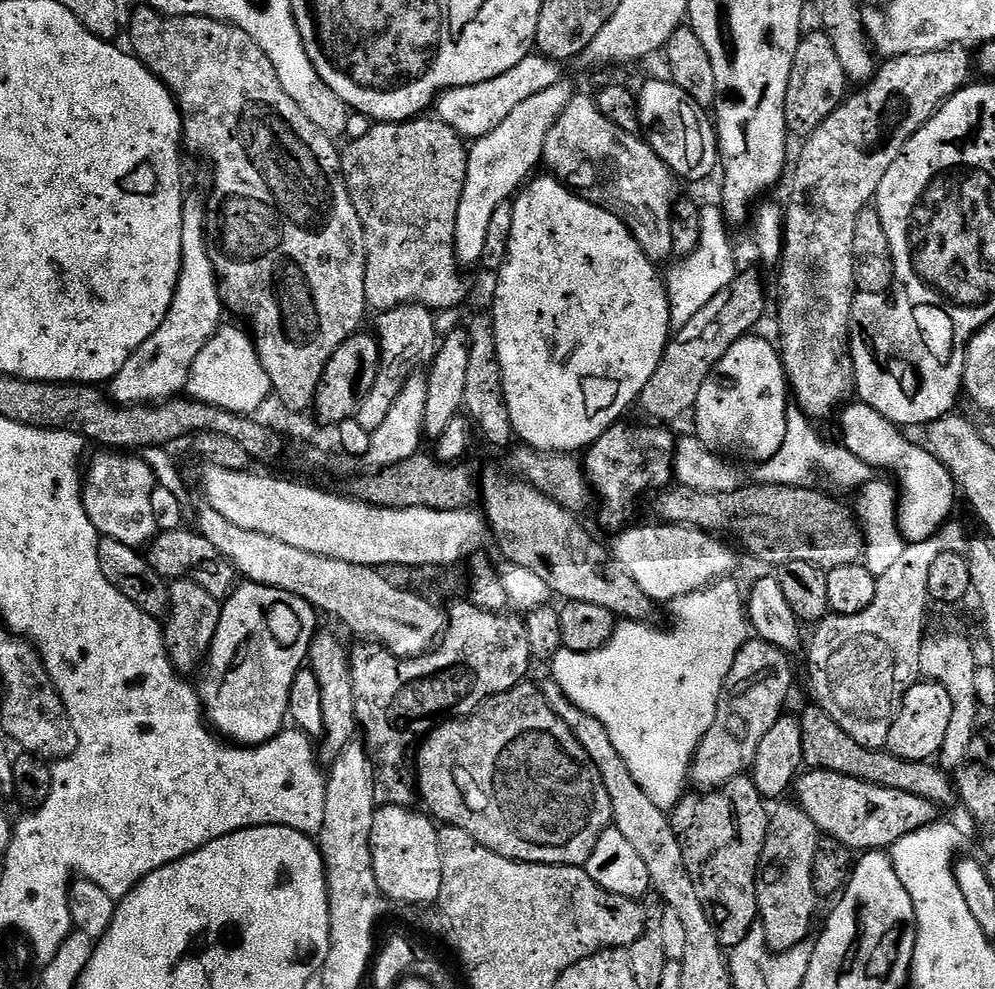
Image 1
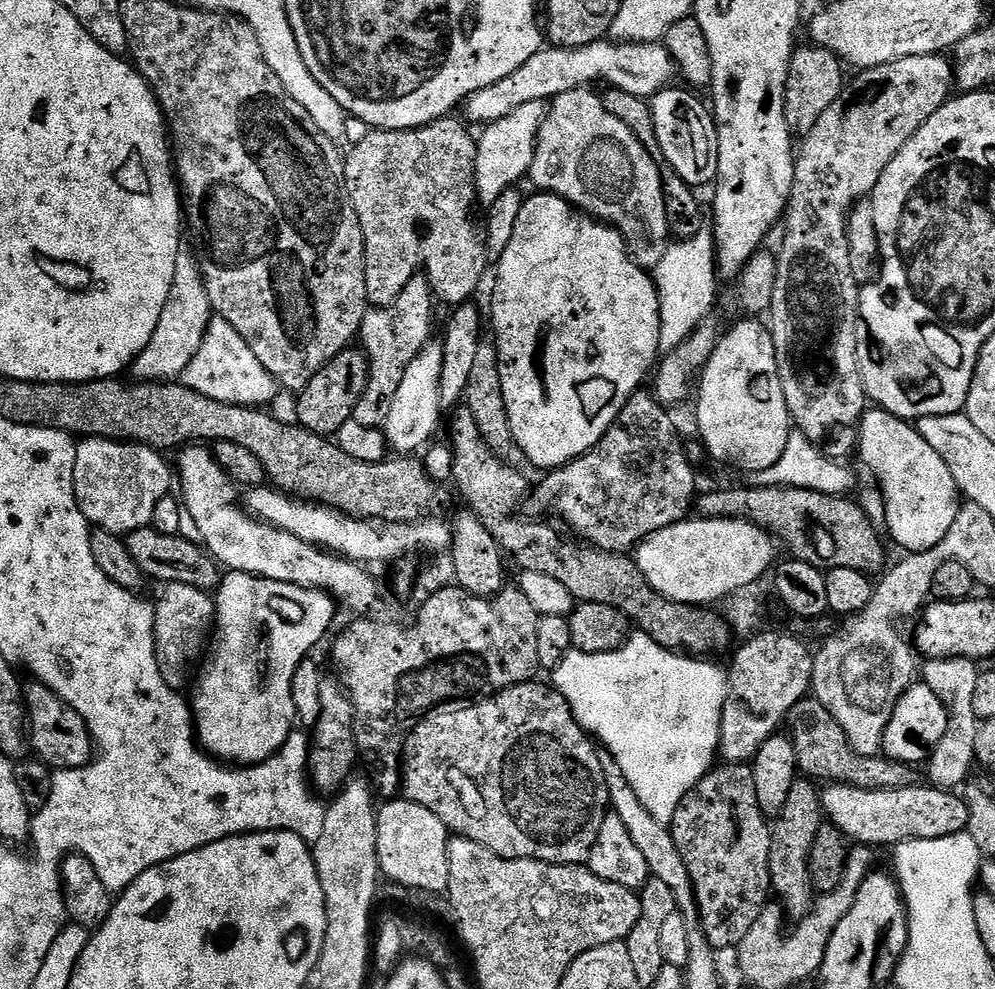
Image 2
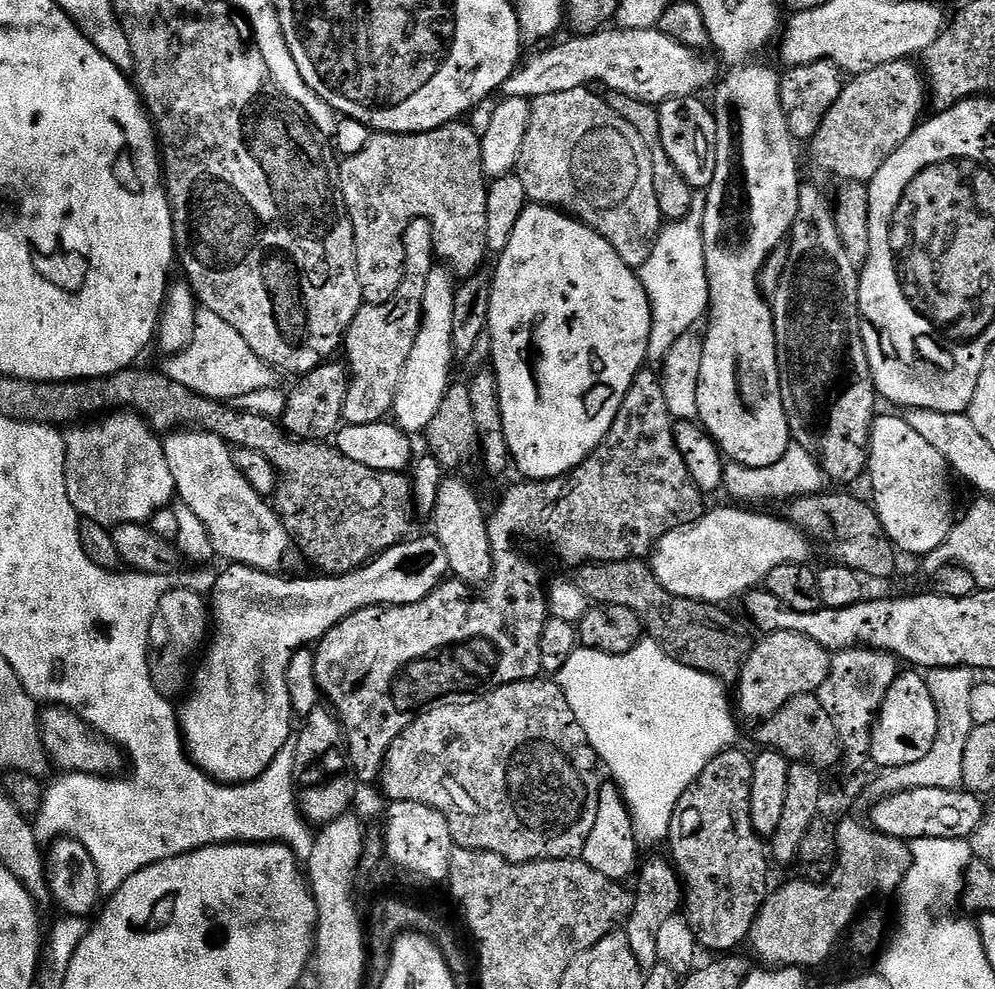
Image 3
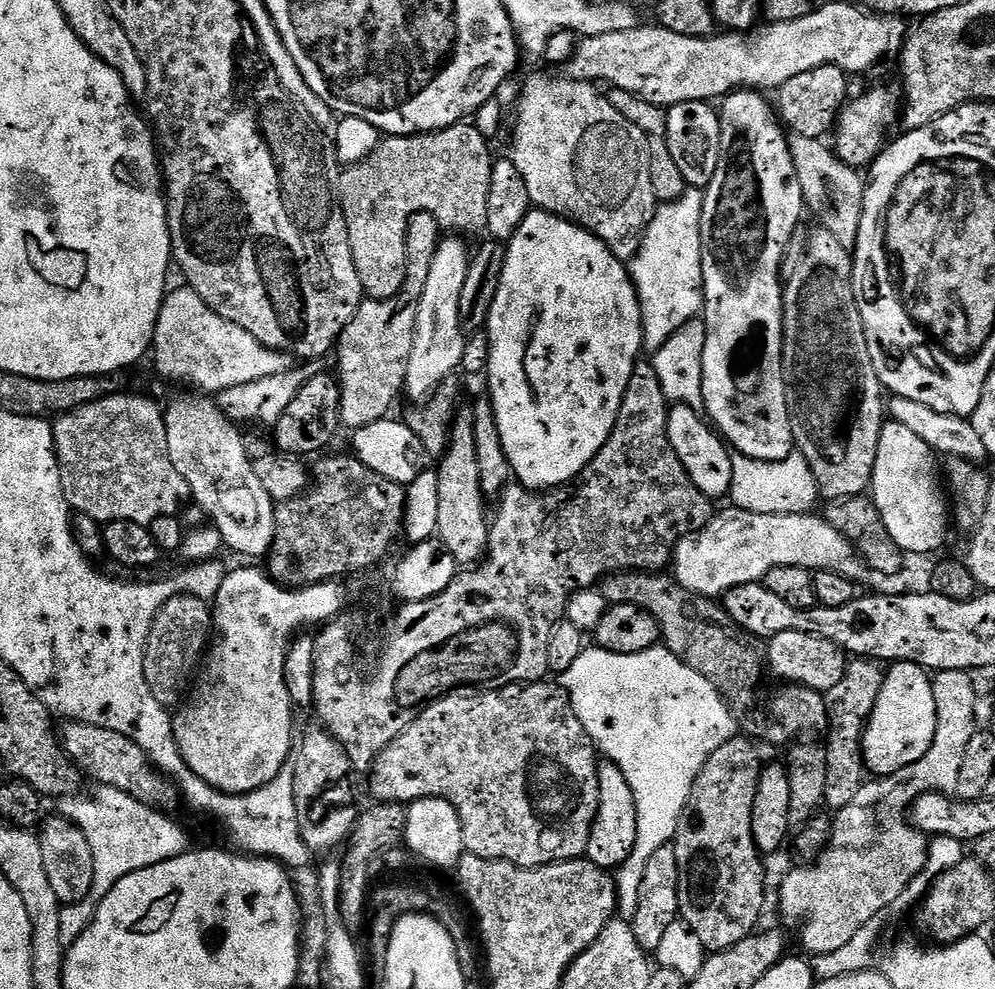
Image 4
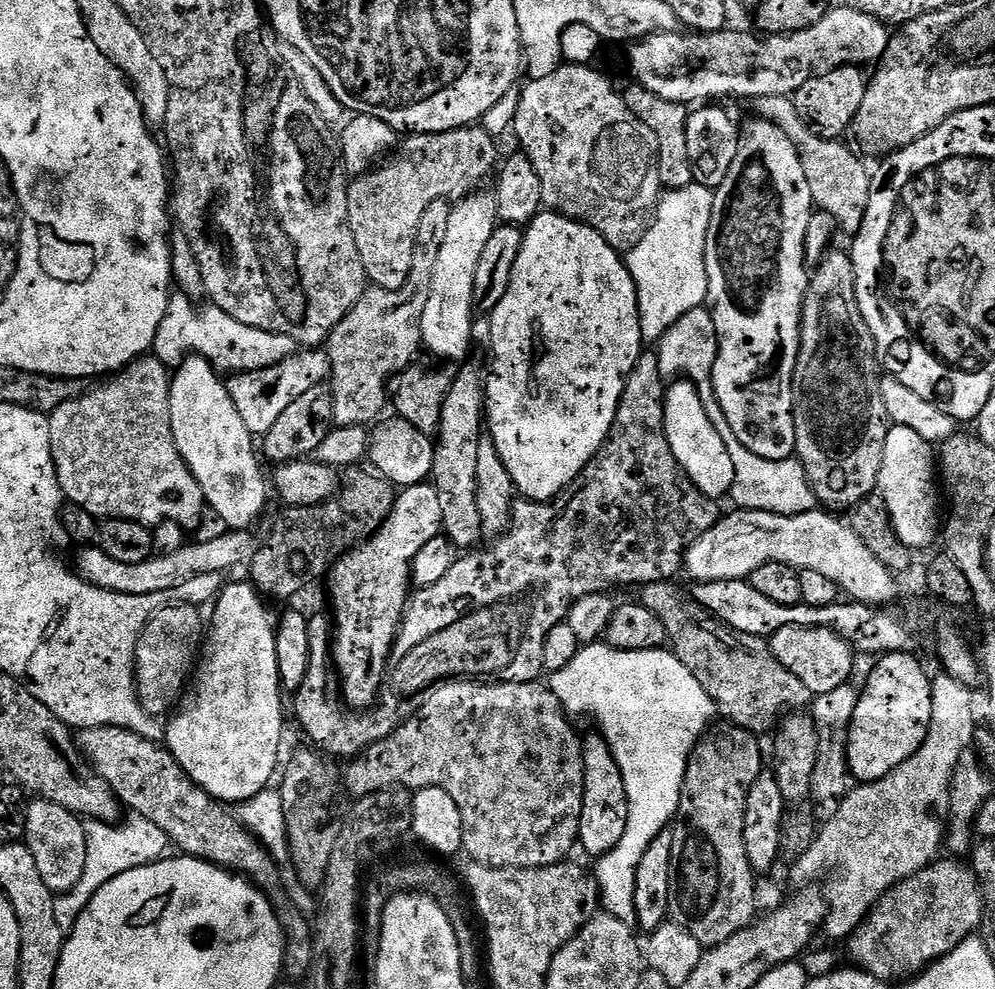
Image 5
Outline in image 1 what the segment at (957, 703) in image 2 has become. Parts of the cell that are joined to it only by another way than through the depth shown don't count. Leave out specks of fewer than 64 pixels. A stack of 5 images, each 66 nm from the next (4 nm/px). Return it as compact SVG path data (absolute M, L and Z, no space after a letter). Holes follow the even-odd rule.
M932 632L924 636L922 654L920 655L920 674L925 681L941 684L950 694L952 713L950 727L946 730L946 738L942 738L942 746L938 757L939 767L955 770L969 759L968 751L972 748L972 739L976 736L976 695L974 694L974 674L978 667L976 652L972 644L960 632Z

